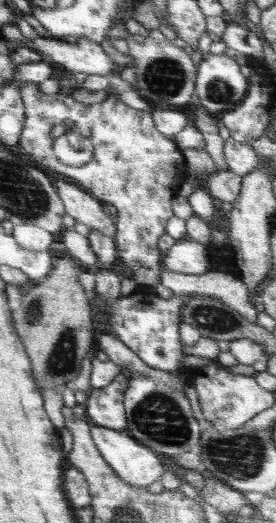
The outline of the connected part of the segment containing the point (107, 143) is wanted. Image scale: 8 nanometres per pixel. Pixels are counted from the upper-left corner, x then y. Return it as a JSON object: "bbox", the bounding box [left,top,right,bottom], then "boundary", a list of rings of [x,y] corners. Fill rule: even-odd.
{"bbox":[19,82,259,323],"boundary":[[[26,82],[19,88],[27,121],[19,140],[22,154],[38,163],[43,170],[51,170],[75,180],[87,194],[117,208],[120,224],[113,236],[114,243],[118,257],[131,268],[139,288],[157,286],[161,282],[174,294],[217,297],[237,310],[248,322],[257,323],[259,306],[251,303],[248,288],[237,276],[221,269],[209,270],[201,275],[183,274],[167,268],[163,271],[159,238],[166,233],[167,220],[175,214],[171,212],[172,200],[187,176],[184,153],[176,141],[159,131],[151,122],[149,112],[139,110],[137,114],[137,110],[125,106],[115,92],[107,91],[107,98],[100,104],[87,105],[73,99],[69,92],[45,95],[40,92],[38,85]],[[63,121],[72,121],[77,126],[77,132],[92,142],[93,154],[88,163],[69,166],[52,155],[53,140],[49,133]]]}

